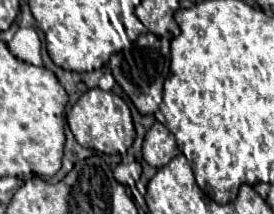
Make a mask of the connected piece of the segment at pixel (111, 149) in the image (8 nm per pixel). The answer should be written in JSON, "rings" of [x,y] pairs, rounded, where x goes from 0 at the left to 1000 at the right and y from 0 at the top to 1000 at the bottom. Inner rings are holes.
{"rings":[[[361,407],[325,416],[310,444],[288,453],[288,472],[266,491],[266,509],[245,537],[245,575],[288,678],[361,715],[391,715],[391,724],[456,715],[493,659],[485,547],[464,481],[434,444],[383,435]]]}

